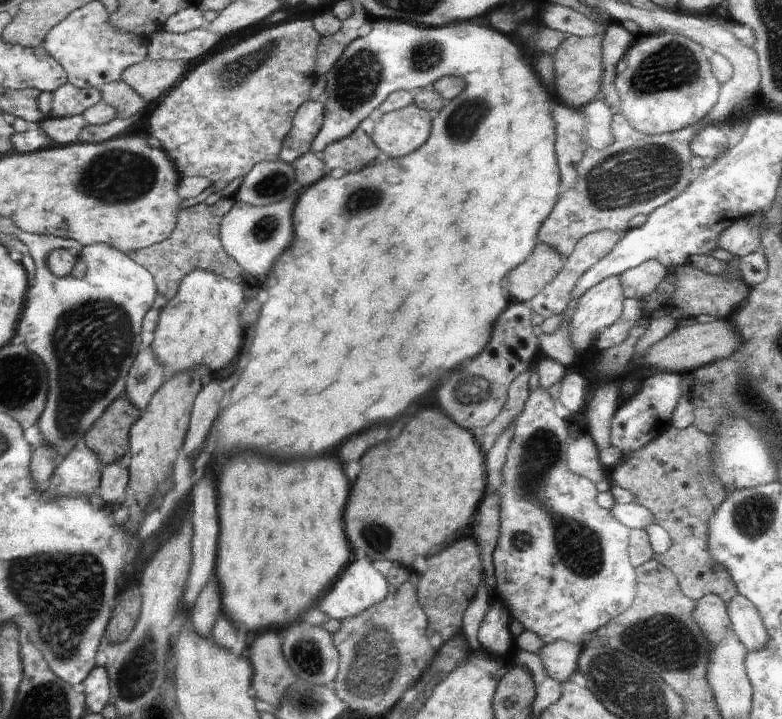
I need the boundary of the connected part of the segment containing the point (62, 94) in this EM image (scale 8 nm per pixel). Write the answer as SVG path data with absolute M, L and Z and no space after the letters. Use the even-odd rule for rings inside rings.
M69 82L52 94L52 114L50 117L73 117L82 115L90 106L94 106L101 98L97 88L76 88Z

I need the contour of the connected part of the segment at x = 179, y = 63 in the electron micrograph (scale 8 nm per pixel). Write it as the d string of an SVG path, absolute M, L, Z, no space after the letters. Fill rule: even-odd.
M148 60L129 66L121 80L129 83L147 103L156 103L182 80L188 63L183 60Z

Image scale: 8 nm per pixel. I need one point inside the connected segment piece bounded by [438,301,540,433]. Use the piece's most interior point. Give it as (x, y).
(473, 396)

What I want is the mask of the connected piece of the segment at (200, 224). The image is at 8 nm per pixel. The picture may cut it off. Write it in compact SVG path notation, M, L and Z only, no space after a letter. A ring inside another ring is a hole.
M223 197L212 205L205 203L192 206L192 208L181 208L177 216L174 232L168 240L163 240L157 245L152 245L140 250L130 250L129 257L134 262L141 263L143 267L149 269L150 274L157 280L158 294L166 300L170 300L176 294L176 288L184 274L188 270L212 270L216 274L222 274L224 278L234 278L240 280L244 278L243 268L228 256L220 244L220 221L230 212L234 206L233 197Z

